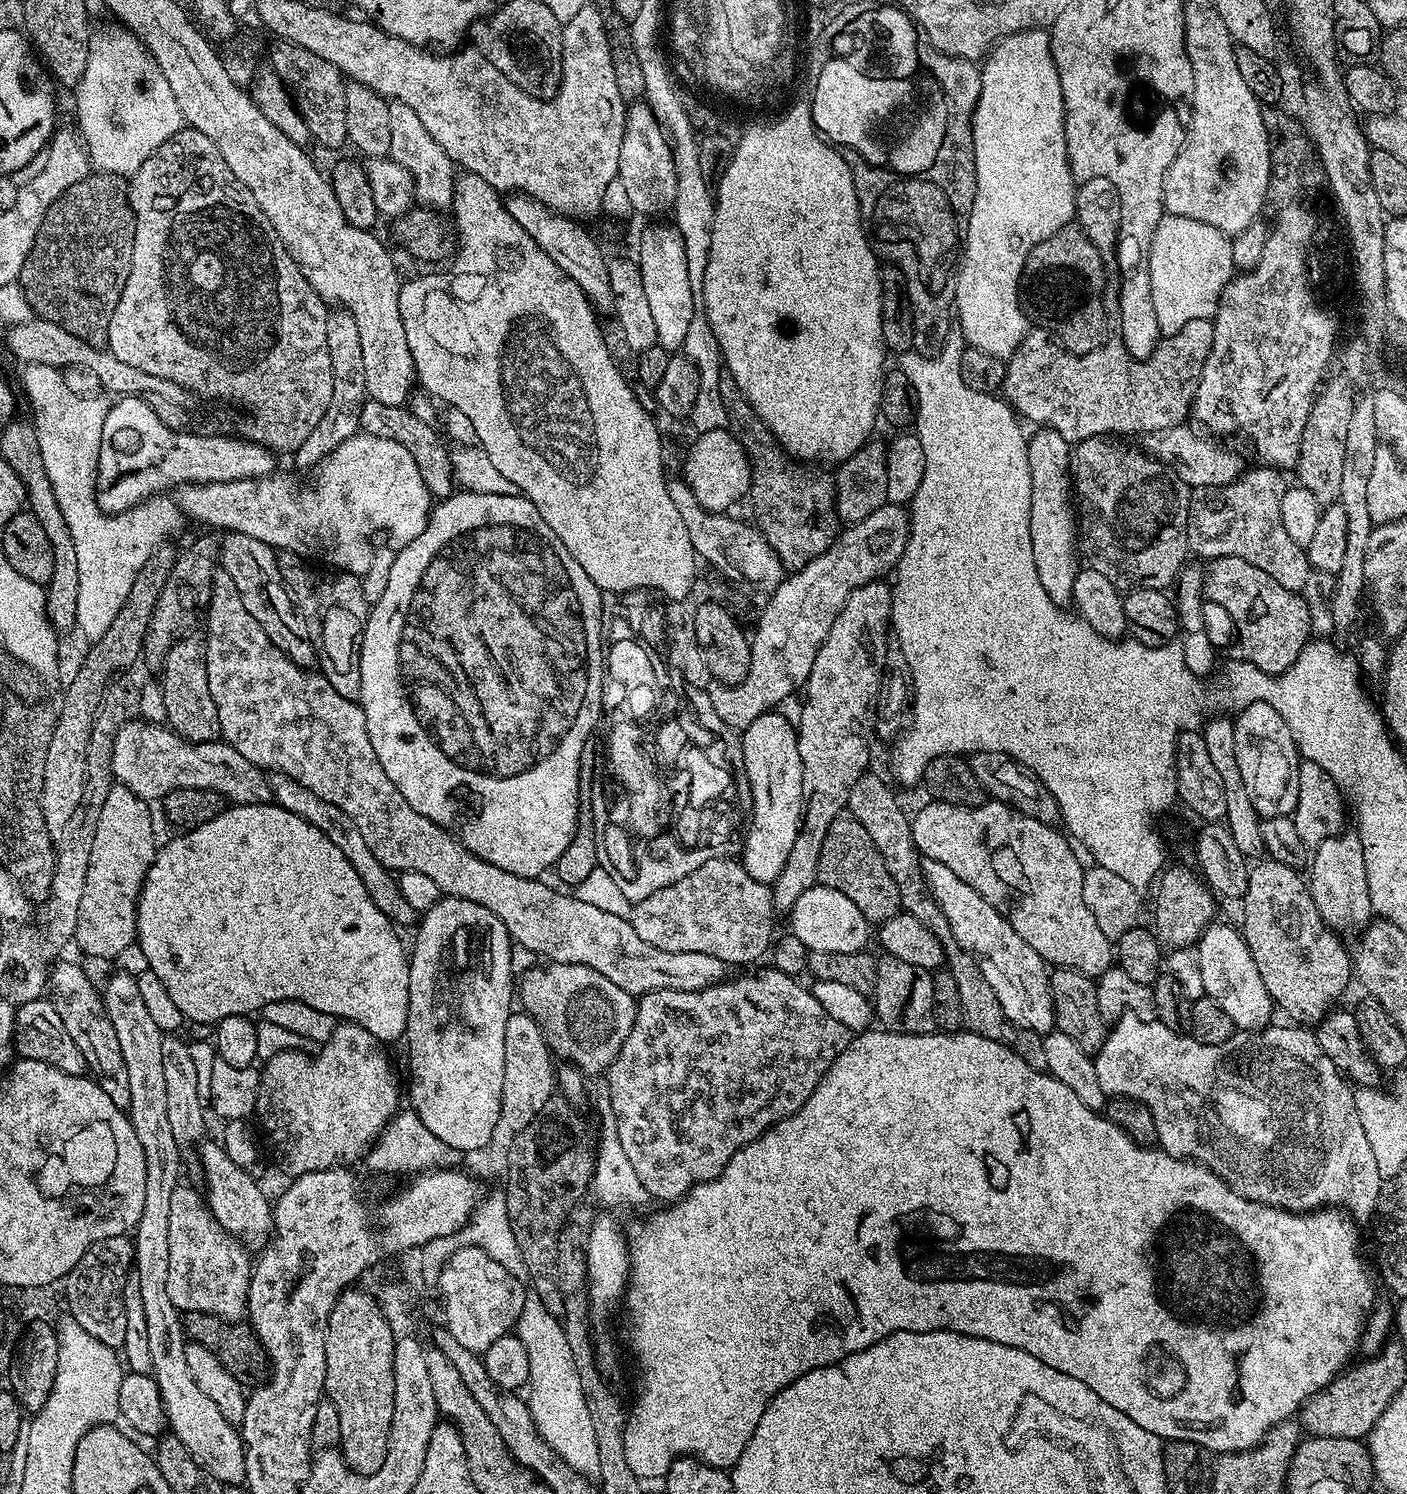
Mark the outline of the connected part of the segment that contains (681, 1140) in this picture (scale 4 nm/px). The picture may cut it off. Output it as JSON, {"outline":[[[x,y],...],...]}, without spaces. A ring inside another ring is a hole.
{"outline":[[[765,966],[761,972],[756,972],[753,976],[732,979],[725,979],[722,984],[712,984],[702,990],[667,988],[644,993],[639,997],[636,1006],[634,1026],[630,1026],[630,1034],[627,1035],[626,1042],[622,1042],[622,1050],[618,1050],[618,1058],[614,1058],[614,1062],[607,1070],[606,1083],[609,1086],[610,1105],[613,1106],[614,1118],[617,1120],[619,1141],[622,1142],[639,1181],[653,1201],[675,1202],[682,1199],[694,1186],[718,1178],[726,1162],[730,1162],[730,1158],[734,1158],[734,1154],[742,1150],[742,1146],[754,1142],[766,1129],[773,1128],[804,1105],[806,1098],[814,1094],[826,1070],[830,1070],[834,1058],[838,1058],[838,1054],[846,1050],[846,1046],[853,1038],[849,1028],[837,1019],[830,1018],[812,991],[807,987],[803,988],[800,985],[801,981],[795,976],[787,976],[774,967]]]}

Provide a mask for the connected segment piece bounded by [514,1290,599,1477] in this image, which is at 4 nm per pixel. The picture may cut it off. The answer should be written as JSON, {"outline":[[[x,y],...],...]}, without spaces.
{"outline":[[[528,1290],[524,1294],[522,1314],[514,1334],[522,1346],[526,1346],[526,1354],[530,1354],[526,1399],[538,1434],[542,1434],[550,1450],[554,1450],[566,1466],[578,1470],[583,1476],[595,1477],[599,1470],[598,1443],[563,1323],[542,1306],[542,1298],[538,1298],[538,1294]]]}

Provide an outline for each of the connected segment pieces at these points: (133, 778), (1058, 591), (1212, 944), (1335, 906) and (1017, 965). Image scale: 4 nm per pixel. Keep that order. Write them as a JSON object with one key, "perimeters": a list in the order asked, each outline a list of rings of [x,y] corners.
{"perimeters":[[[[143,718],[129,719],[114,738],[112,774],[121,785],[147,802],[163,801],[170,790],[197,788],[214,790],[232,804],[266,804],[272,800],[268,776],[251,764],[234,746],[219,739],[195,744],[184,740],[164,724],[153,724]]],[[[1047,426],[1031,433],[1028,440],[1030,462],[1030,546],[1034,550],[1034,567],[1046,594],[1055,604],[1072,604],[1074,578],[1082,567],[1078,555],[1078,516],[1074,511],[1074,481],[1070,471],[1072,454],[1062,434]]],[[[1213,922],[1200,935],[1195,945],[1198,950],[1198,962],[1202,965],[1202,986],[1204,995],[1216,1000],[1226,1014],[1240,1030],[1259,1030],[1269,1023],[1274,1011],[1274,1003],[1262,982],[1262,977],[1255,965],[1254,958],[1247,948],[1241,929],[1228,924]]],[[[1345,830],[1339,836],[1331,836],[1315,845],[1314,852],[1316,857],[1310,860],[1312,877],[1308,876],[1306,881],[1322,922],[1337,934],[1367,925],[1374,913],[1370,890],[1366,886],[1366,858],[1362,854],[1360,835],[1354,830]]],[[[921,859],[920,865],[928,883],[928,891],[938,902],[946,922],[950,922],[950,931],[959,944],[976,958],[976,965],[982,970],[986,982],[990,982],[990,990],[998,994],[998,1002],[1019,1028],[1034,1030],[1047,1034],[1056,1028],[1056,1015],[1052,1005],[1052,991],[1048,985],[1049,969],[1038,953],[1031,948],[1010,926],[1010,922],[978,890],[966,886],[962,878],[942,866],[942,862]]]]}

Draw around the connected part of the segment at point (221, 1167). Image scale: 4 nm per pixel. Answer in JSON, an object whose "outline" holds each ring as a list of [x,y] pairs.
{"outline":[[[211,1138],[205,1139],[199,1145],[198,1153],[200,1152],[200,1168],[204,1171],[204,1184],[208,1187],[206,1191],[206,1203],[212,1211],[212,1216],[220,1223],[231,1236],[235,1236],[245,1249],[259,1250],[267,1246],[268,1241],[272,1239],[272,1206],[273,1201],[268,1200],[266,1193],[260,1189],[260,1184],[251,1175],[251,1171],[238,1166],[226,1154],[223,1143],[216,1144]]]}

